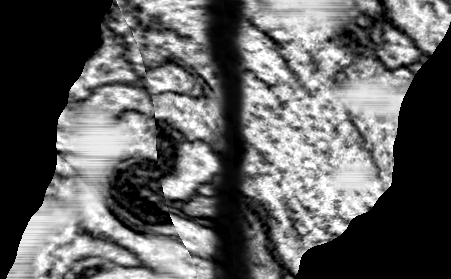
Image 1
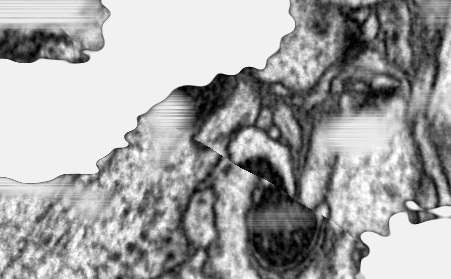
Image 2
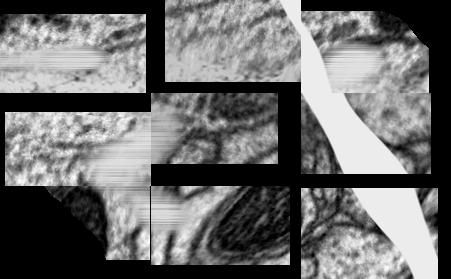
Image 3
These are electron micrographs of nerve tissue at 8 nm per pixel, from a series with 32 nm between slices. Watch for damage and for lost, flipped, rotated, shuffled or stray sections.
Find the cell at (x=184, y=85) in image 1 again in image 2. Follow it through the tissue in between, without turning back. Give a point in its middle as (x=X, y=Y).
(x=199, y=227)

